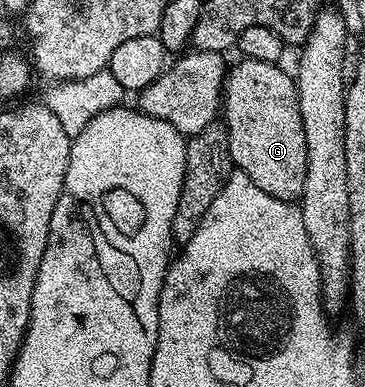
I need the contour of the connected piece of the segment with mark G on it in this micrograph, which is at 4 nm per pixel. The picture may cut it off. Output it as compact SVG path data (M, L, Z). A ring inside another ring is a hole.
M239 59L227 70L227 78L223 81L223 100L221 102L221 121L227 126L229 139L229 155L232 166L245 175L265 195L273 195L273 199L298 202L303 196L305 187L305 167L307 166L307 148L305 147L305 127L301 123L299 110L299 93L295 90L294 76L274 61L258 61L257 59Z

